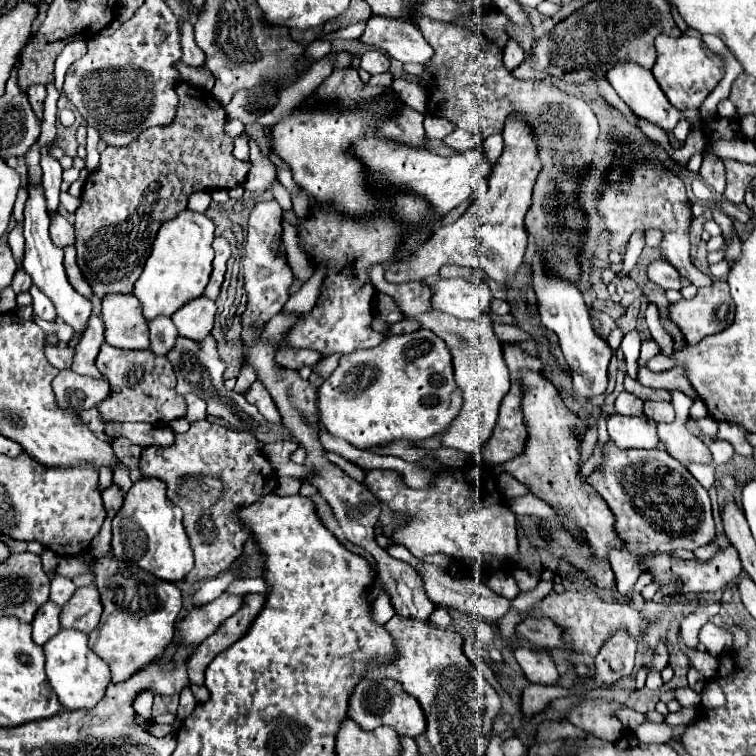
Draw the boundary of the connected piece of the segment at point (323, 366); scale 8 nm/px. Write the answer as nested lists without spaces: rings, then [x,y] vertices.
[[[332,355],[332,357],[320,359],[320,361],[312,367],[312,371],[314,371],[314,373],[318,373],[318,375],[320,375],[320,379],[324,381],[324,379],[326,379],[334,369],[336,369],[338,361],[340,361],[340,355]]]

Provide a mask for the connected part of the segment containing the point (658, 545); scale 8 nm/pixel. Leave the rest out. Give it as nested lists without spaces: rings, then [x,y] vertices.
[[[610,439],[604,445],[604,457],[606,461],[602,463],[602,467],[598,467],[596,471],[592,471],[586,481],[588,485],[592,485],[600,497],[608,503],[610,511],[616,517],[614,529],[616,535],[620,537],[620,541],[626,545],[624,549],[612,549],[610,551],[610,563],[612,563],[612,571],[616,575],[618,581],[618,591],[620,593],[629,593],[632,585],[636,583],[638,575],[642,573],[642,565],[648,553],[670,553],[672,549],[688,549],[694,551],[702,545],[708,545],[714,539],[714,521],[712,521],[712,507],[710,507],[710,497],[708,491],[690,475],[690,471],[678,463],[674,457],[670,457],[666,451],[660,449],[620,449],[616,447]]]

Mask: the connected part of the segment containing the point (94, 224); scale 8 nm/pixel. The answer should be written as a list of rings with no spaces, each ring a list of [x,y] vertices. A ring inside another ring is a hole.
[[[188,81],[176,85],[178,109],[170,125],[152,127],[140,133],[138,139],[124,147],[106,147],[100,155],[100,167],[92,171],[86,179],[82,191],[82,205],[76,211],[76,251],[78,267],[84,279],[90,283],[92,293],[104,297],[104,293],[130,293],[136,279],[142,273],[142,267],[150,255],[154,237],[164,221],[174,219],[180,211],[186,209],[188,197],[194,191],[214,191],[214,189],[232,189],[246,181],[250,165],[238,161],[232,155],[234,139],[226,135],[226,111],[212,97],[210,91],[194,87]]]

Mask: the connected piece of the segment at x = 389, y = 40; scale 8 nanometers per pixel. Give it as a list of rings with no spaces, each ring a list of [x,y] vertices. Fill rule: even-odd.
[[[370,17],[358,41],[388,53],[400,63],[426,63],[434,53],[434,49],[424,41],[420,29],[416,29],[416,25],[412,25],[408,19],[392,21],[390,17]]]

